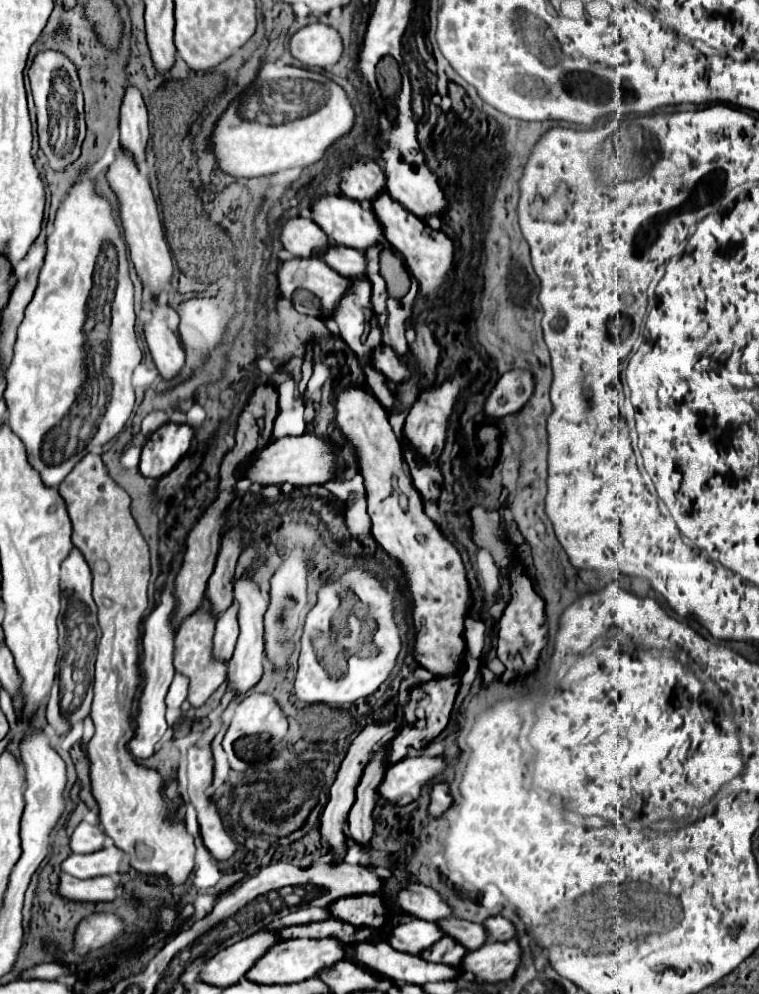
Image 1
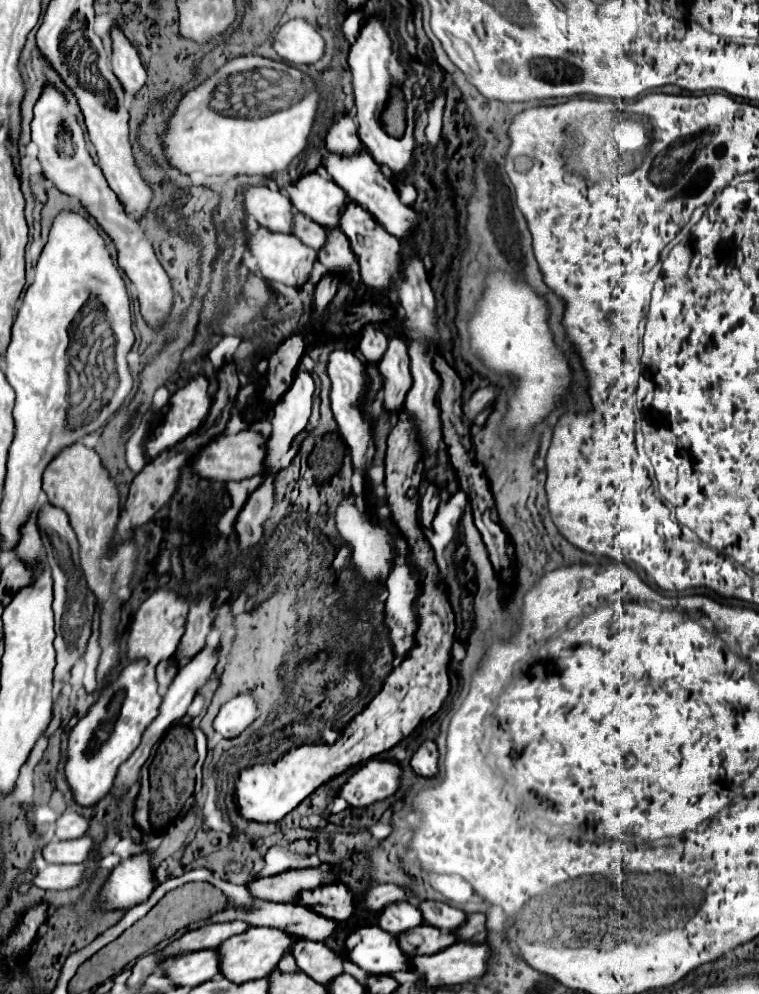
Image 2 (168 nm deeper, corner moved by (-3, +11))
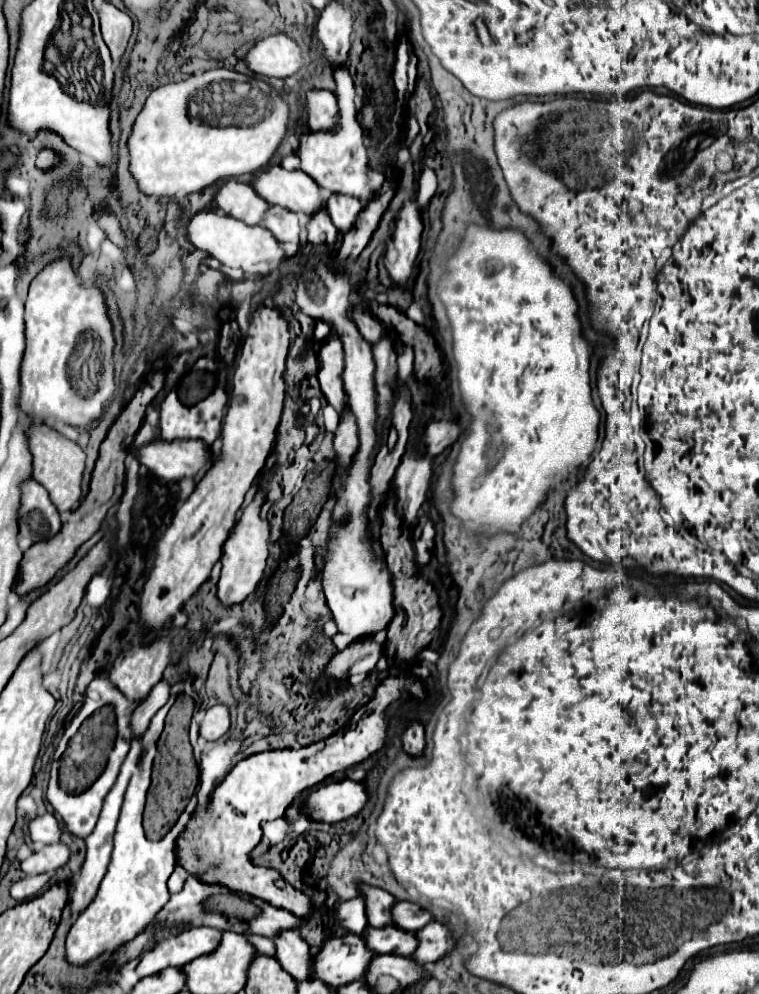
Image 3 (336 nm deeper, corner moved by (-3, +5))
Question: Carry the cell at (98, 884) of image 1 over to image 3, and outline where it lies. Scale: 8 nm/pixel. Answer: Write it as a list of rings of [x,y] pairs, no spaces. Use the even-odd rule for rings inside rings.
[[[28,875],[16,883],[12,883],[10,887],[10,895],[16,899],[16,901],[26,901],[26,899],[32,899],[36,897],[44,885],[48,883],[52,875]]]

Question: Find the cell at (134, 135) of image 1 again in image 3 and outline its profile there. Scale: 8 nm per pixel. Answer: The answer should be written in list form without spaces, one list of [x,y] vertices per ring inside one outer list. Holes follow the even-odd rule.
[[[106,1],[102,3],[98,15],[100,15],[100,29],[102,29],[104,43],[108,45],[114,63],[120,63],[120,57],[132,33],[132,19],[128,17],[128,13],[116,9],[114,5]]]

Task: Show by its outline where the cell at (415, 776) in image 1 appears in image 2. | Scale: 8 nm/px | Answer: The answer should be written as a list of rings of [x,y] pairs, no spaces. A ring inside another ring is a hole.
[[[372,759],[366,765],[362,765],[342,787],[340,797],[350,803],[350,807],[366,807],[370,803],[382,801],[390,795],[394,795],[400,787],[400,777],[402,777],[402,767],[392,761],[392,759]]]

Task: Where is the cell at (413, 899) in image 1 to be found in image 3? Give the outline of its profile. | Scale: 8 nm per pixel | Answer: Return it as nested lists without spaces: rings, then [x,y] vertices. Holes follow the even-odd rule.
[[[356,897],[350,901],[344,901],[338,905],[334,911],[336,923],[346,929],[352,935],[362,935],[364,925],[366,925],[366,913],[364,913],[364,899]]]

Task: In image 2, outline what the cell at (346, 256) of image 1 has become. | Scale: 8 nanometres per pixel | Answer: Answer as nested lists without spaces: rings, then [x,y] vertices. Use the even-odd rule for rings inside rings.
[[[302,213],[296,215],[294,219],[294,235],[308,247],[312,249],[320,249],[326,245],[326,237],[328,237],[328,229],[322,225],[316,225],[314,221],[310,221],[308,217],[304,217]]]

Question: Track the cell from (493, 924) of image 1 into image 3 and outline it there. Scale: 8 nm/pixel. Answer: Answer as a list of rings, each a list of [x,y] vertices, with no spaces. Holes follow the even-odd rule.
[[[432,921],[432,923],[424,925],[420,931],[416,931],[416,937],[420,939],[420,943],[410,959],[418,965],[438,961],[452,949],[452,943],[454,943],[448,929],[436,921]]]

